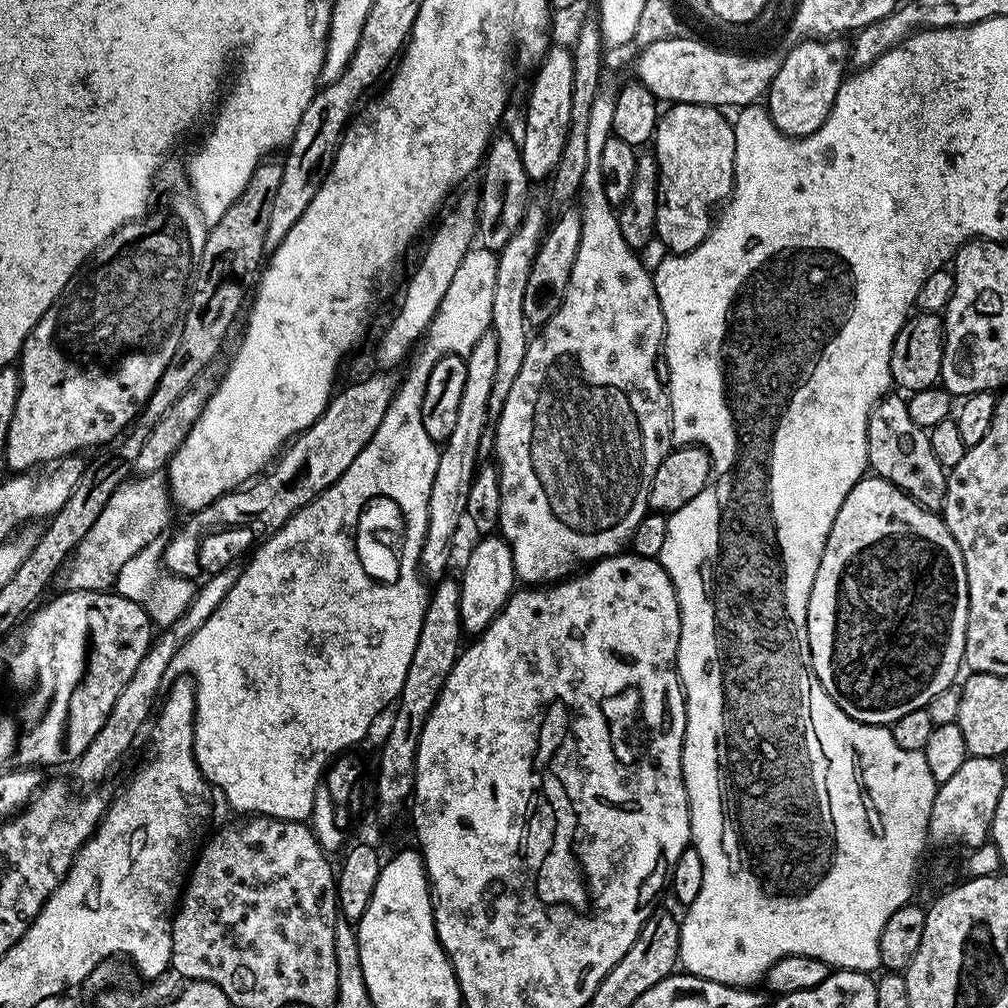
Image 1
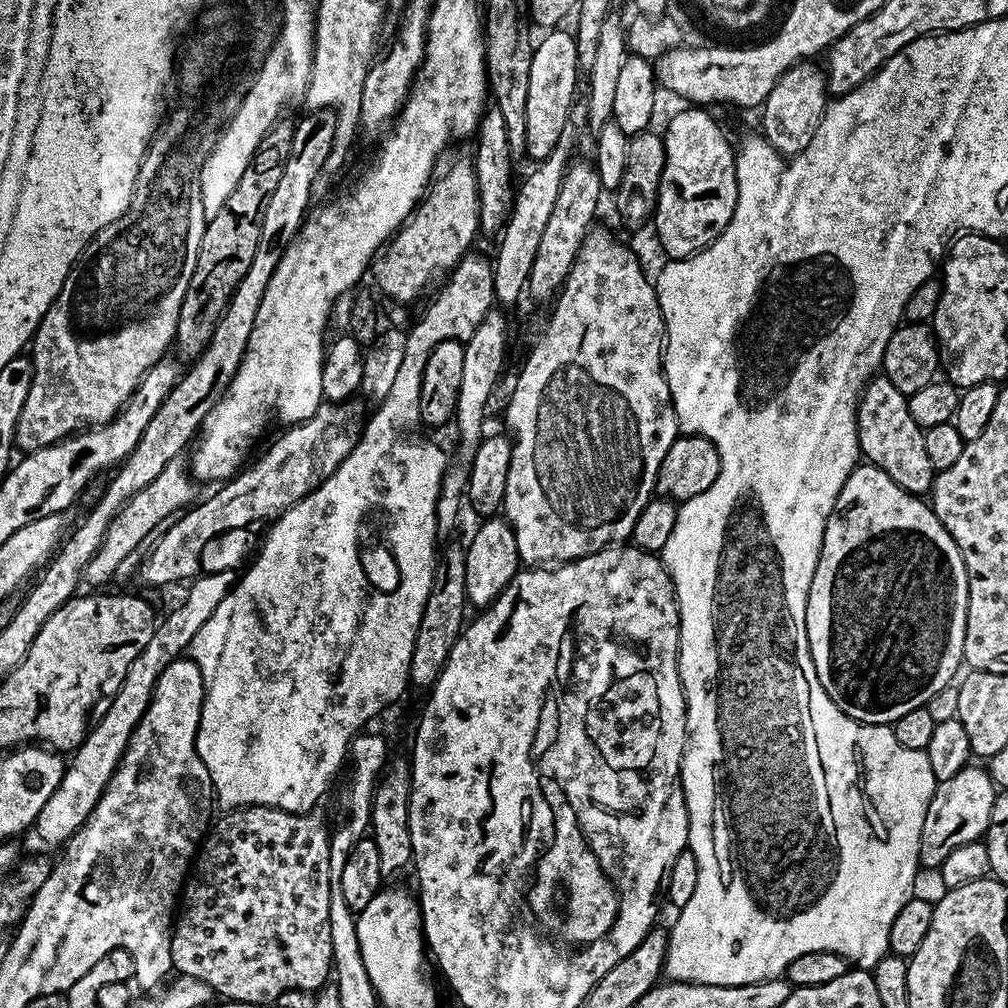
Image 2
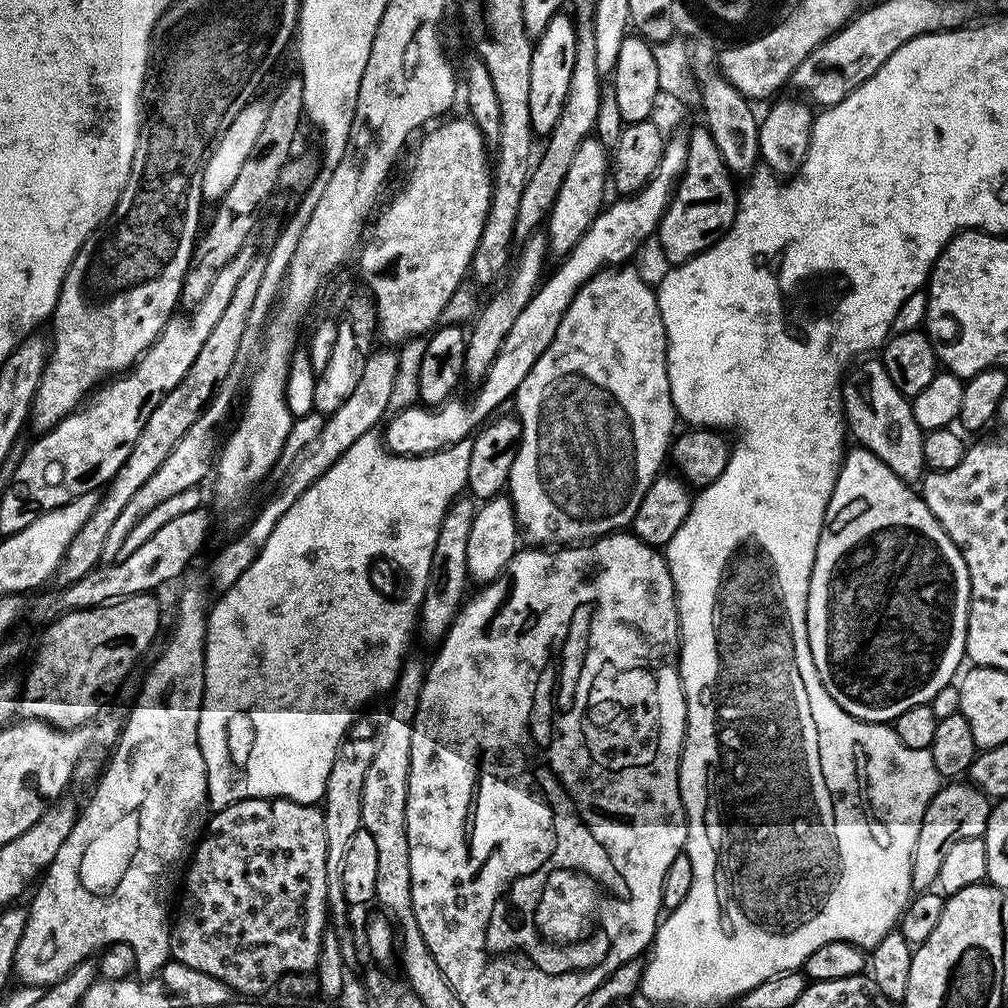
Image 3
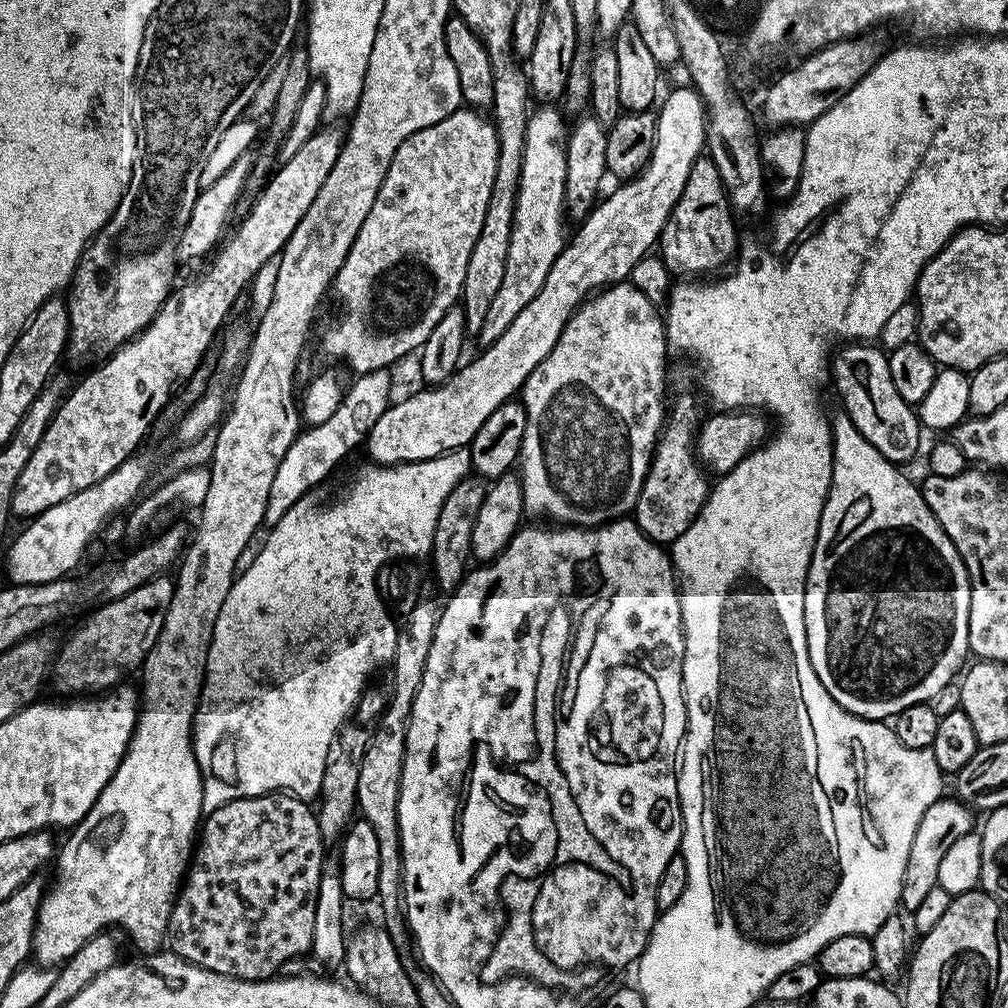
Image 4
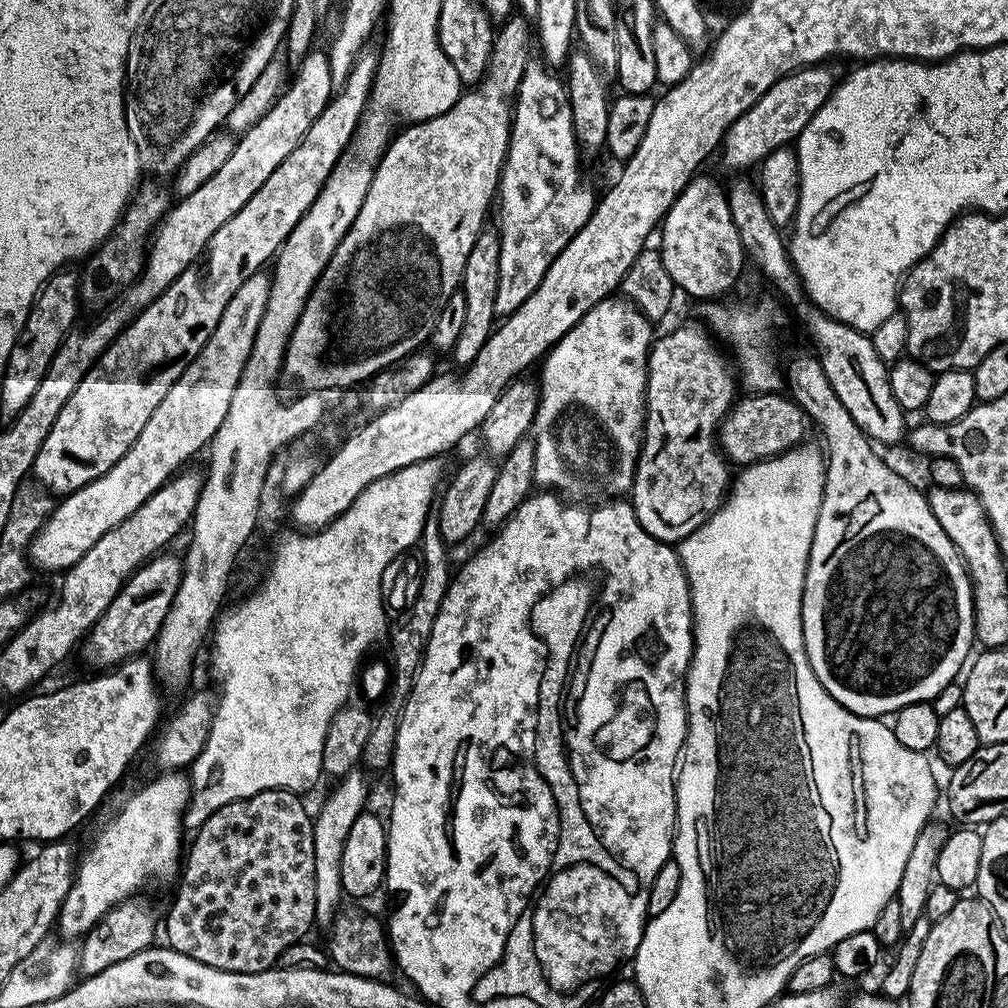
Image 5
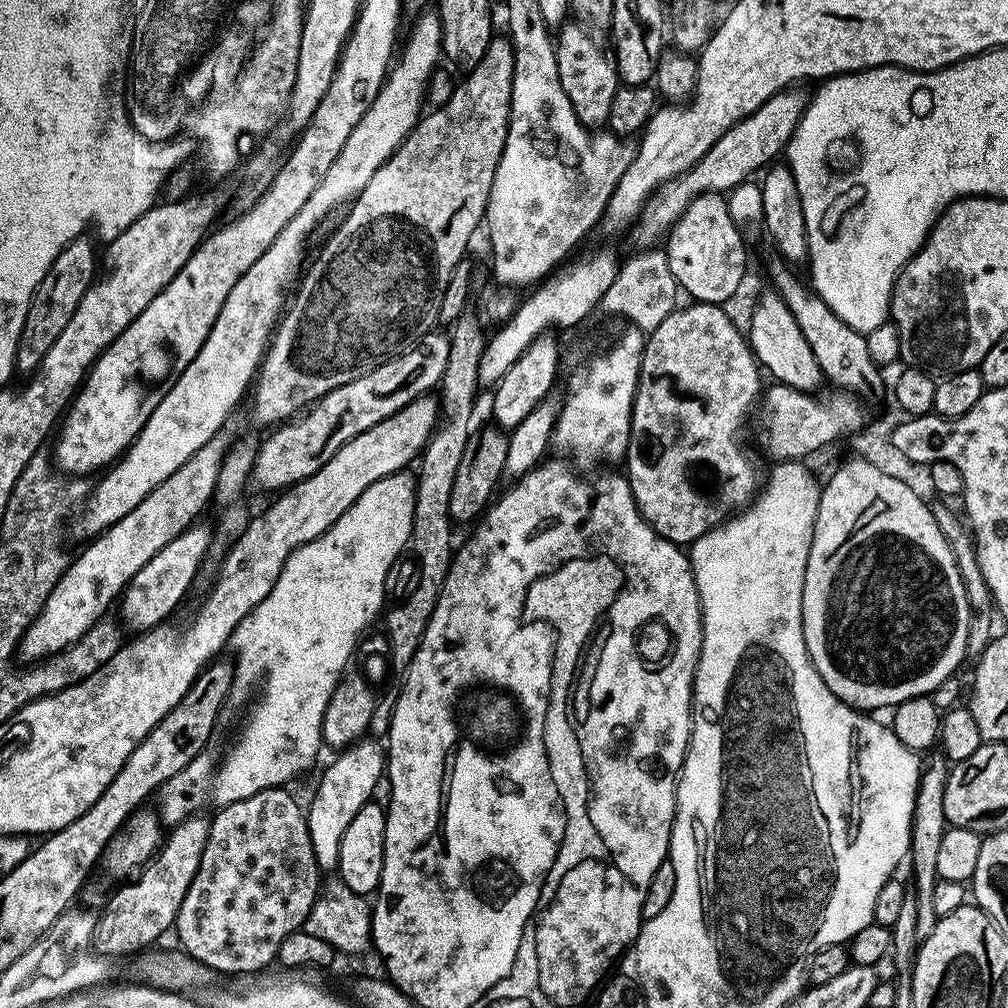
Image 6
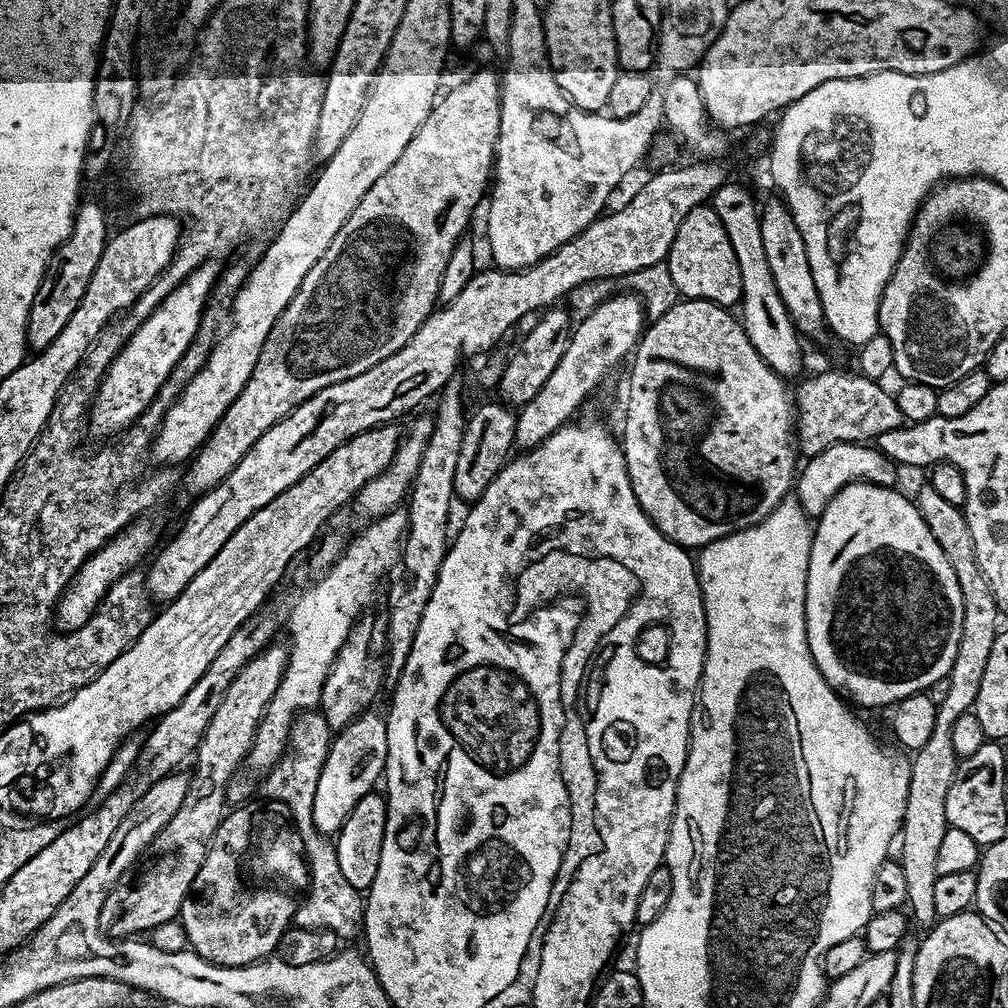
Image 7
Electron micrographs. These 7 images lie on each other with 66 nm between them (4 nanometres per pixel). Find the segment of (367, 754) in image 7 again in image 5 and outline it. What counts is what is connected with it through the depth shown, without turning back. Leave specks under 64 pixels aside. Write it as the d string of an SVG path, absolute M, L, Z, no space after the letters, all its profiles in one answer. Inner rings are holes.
M353 770L339 777L335 781L336 789L325 798L320 813L317 811L314 816L314 898L316 924L320 926L331 925L342 904L342 850L346 846L346 837L350 835L350 826L354 826L354 818L365 811L367 804L364 803L368 800L368 784L363 774L363 771Z

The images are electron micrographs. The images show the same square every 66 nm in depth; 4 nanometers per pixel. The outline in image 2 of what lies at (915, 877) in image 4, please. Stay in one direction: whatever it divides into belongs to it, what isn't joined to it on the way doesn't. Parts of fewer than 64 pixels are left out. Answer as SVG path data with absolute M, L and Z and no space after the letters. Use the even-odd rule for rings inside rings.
M969 766L958 770L954 778L937 783L936 792L930 798L926 810L926 822L922 822L922 838L920 839L920 863L925 869L939 869L950 850L958 850L958 846L980 840L990 826L992 811L996 805L998 789L992 781L987 767Z

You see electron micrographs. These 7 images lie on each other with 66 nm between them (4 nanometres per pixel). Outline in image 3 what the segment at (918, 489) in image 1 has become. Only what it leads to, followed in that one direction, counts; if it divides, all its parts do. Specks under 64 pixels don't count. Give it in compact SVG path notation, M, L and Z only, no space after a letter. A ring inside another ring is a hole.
M861 359L842 381L842 399L846 428L851 439L852 436L856 439L853 441L859 442L863 448L882 458L882 462L886 462L886 466L890 466L890 470L894 470L894 474L898 474L898 478L905 482L919 481L925 475L922 454L924 432L918 422L914 422L909 397L903 396L898 386L890 382L890 374L884 368L883 359Z

